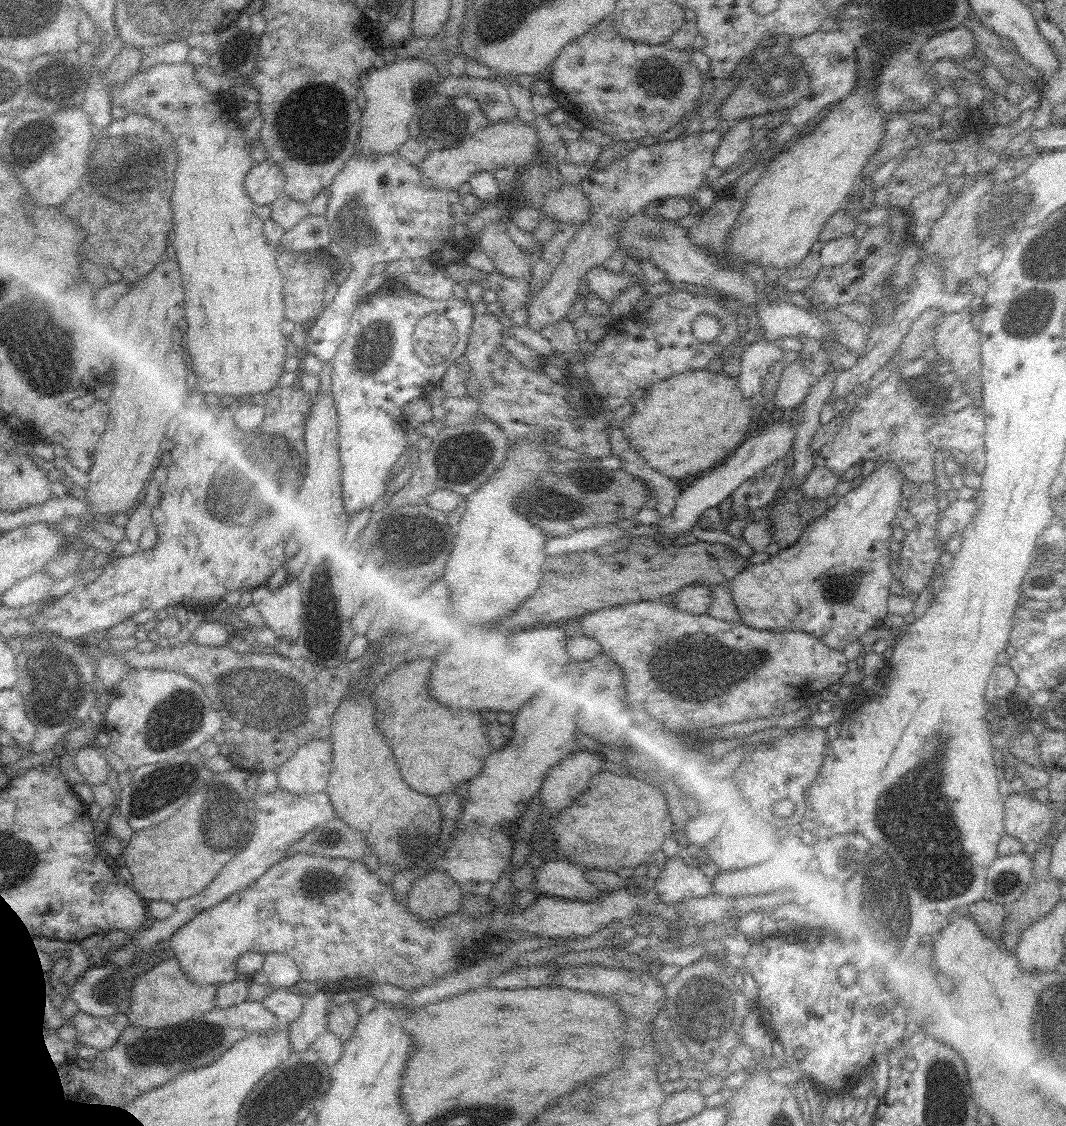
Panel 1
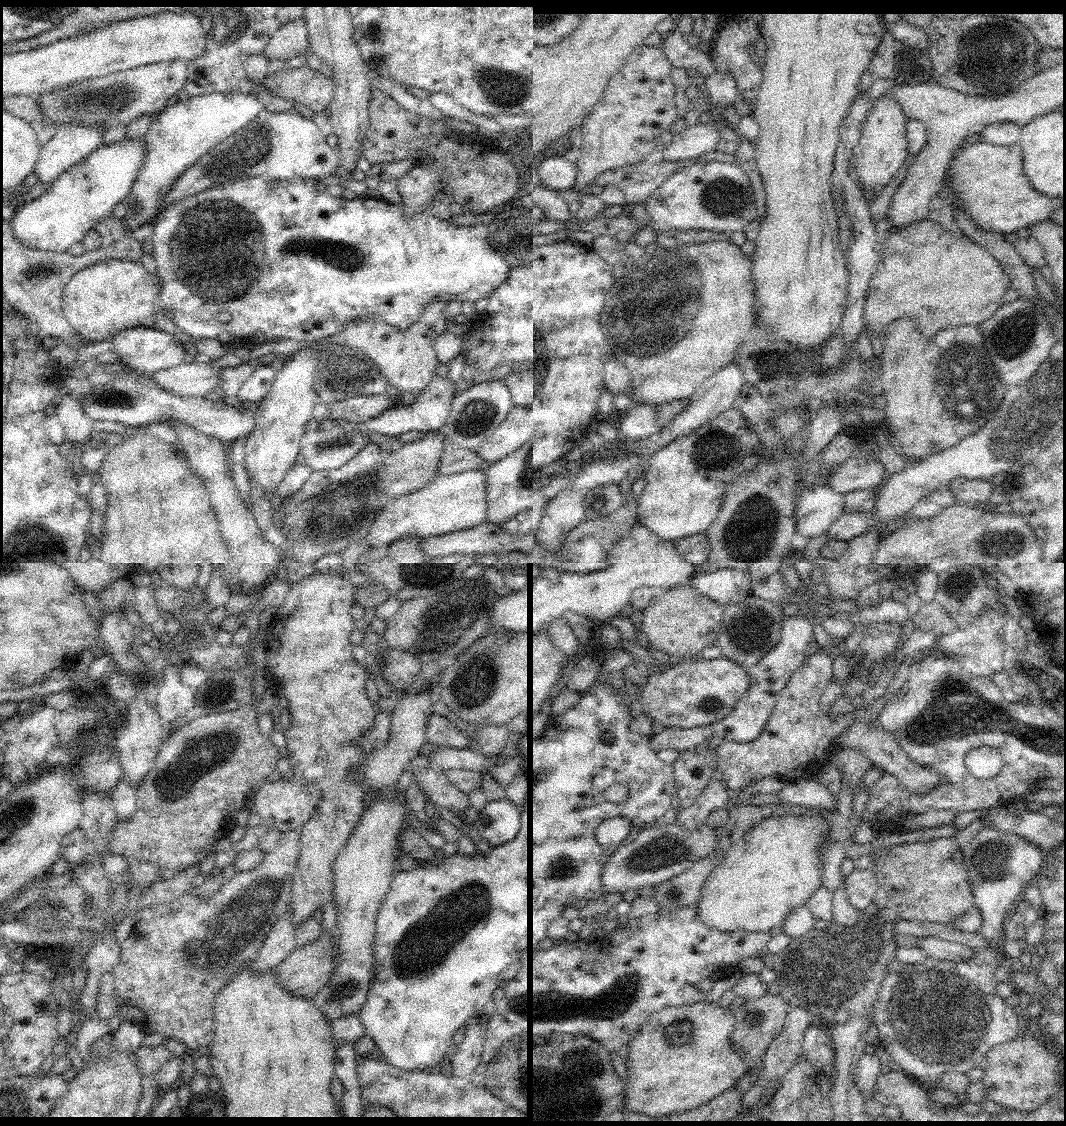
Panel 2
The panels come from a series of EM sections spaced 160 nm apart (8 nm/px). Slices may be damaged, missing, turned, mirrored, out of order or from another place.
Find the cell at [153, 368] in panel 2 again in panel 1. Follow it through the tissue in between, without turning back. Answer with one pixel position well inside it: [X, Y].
[737, 845]

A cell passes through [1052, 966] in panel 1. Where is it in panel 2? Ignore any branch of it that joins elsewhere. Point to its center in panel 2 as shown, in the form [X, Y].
[448, 503]

